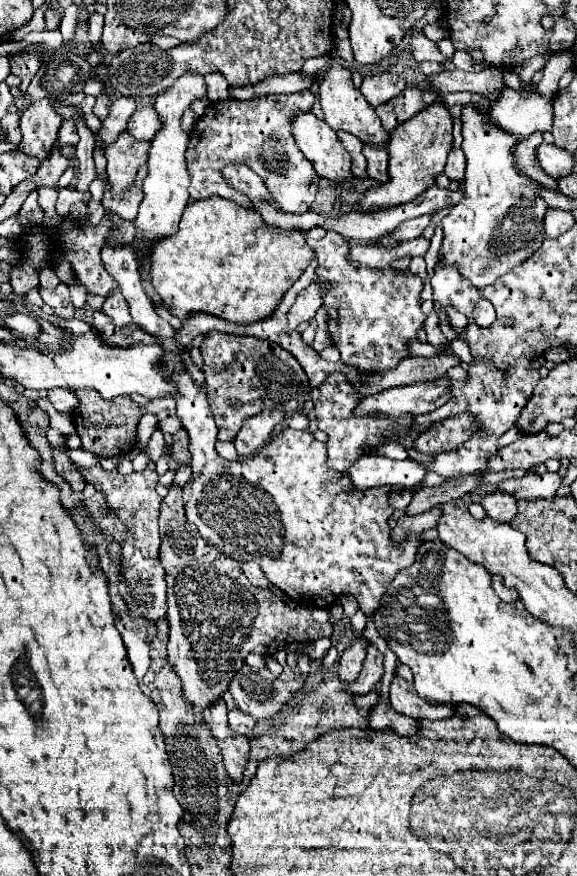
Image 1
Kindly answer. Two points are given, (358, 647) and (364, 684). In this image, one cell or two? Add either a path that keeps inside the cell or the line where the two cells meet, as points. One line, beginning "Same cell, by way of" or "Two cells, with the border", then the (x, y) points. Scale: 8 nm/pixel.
Two cells, with the border (344, 684), (354, 683), (357, 680), (359, 673), (362, 671), (363, 661), (366, 657), (366, 648), (368, 647), (368, 643)

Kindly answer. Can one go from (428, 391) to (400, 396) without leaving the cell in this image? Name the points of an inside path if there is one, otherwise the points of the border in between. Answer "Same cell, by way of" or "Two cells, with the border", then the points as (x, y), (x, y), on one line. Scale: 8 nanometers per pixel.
Same cell, by way of (416, 394)

